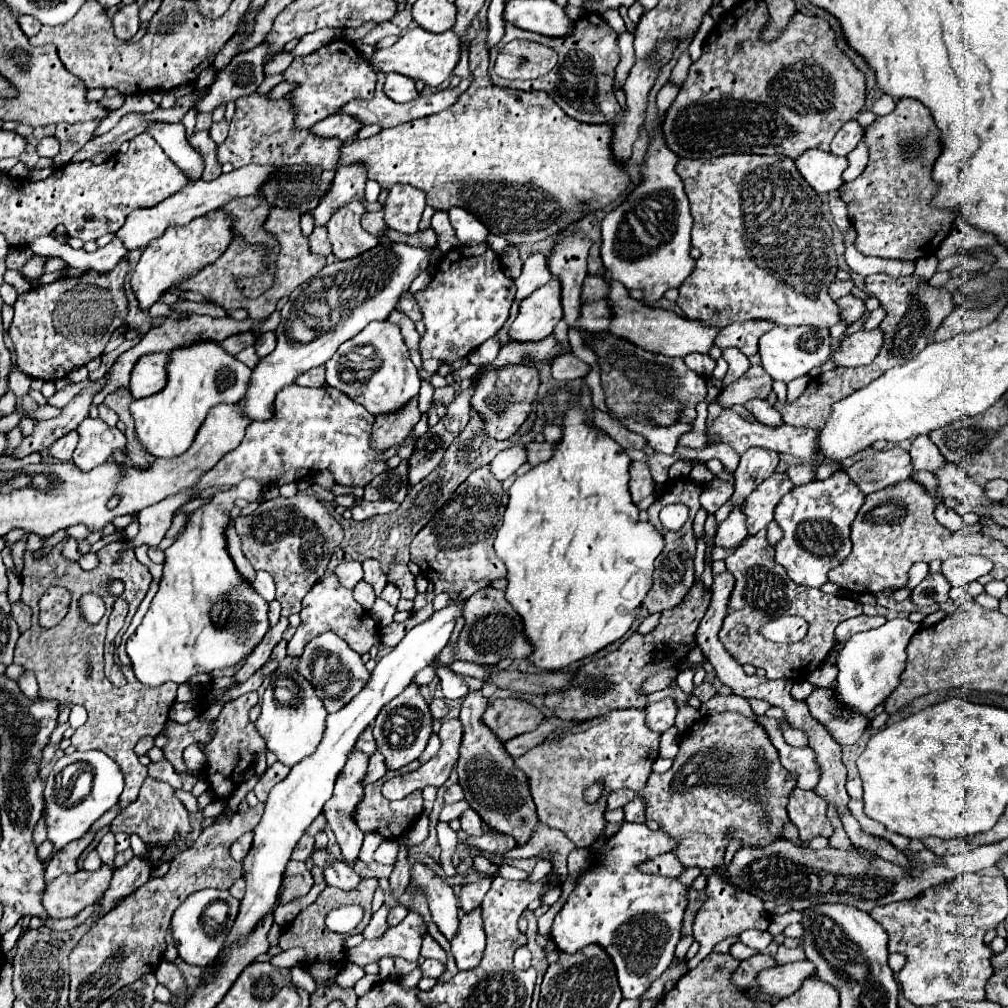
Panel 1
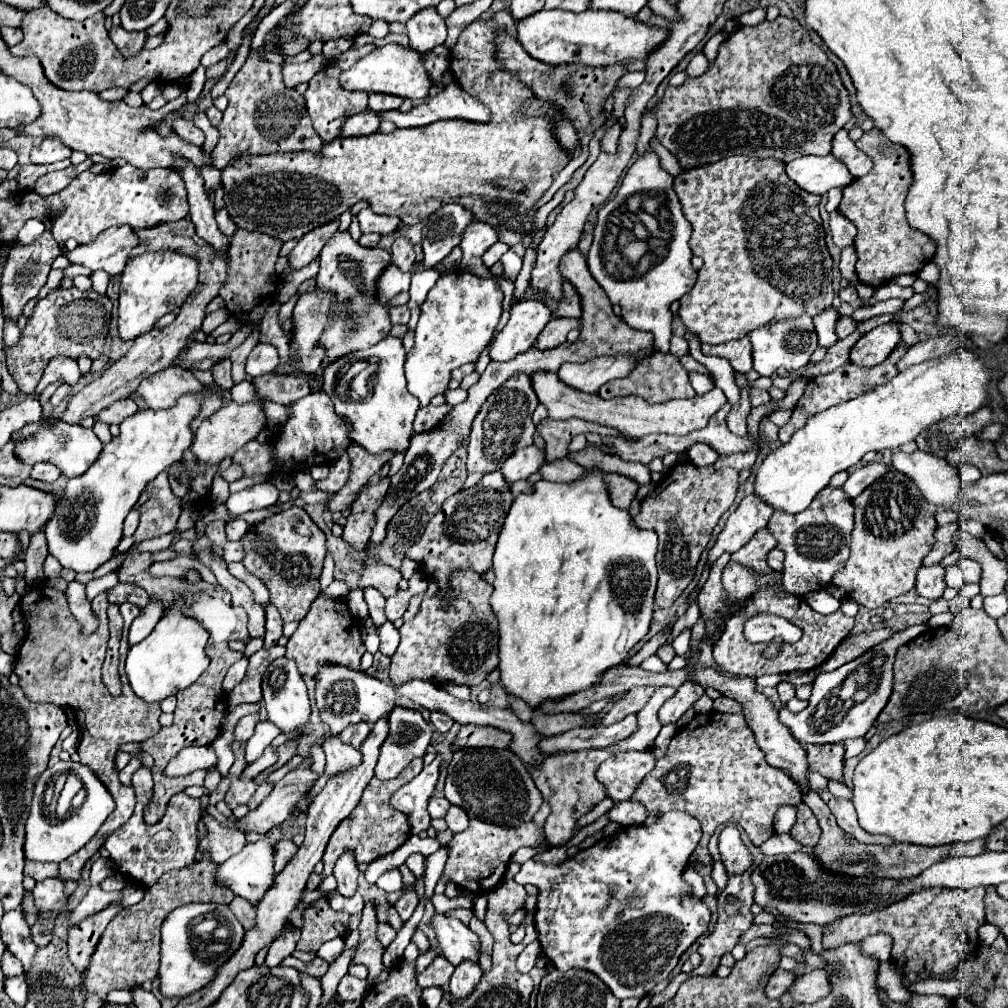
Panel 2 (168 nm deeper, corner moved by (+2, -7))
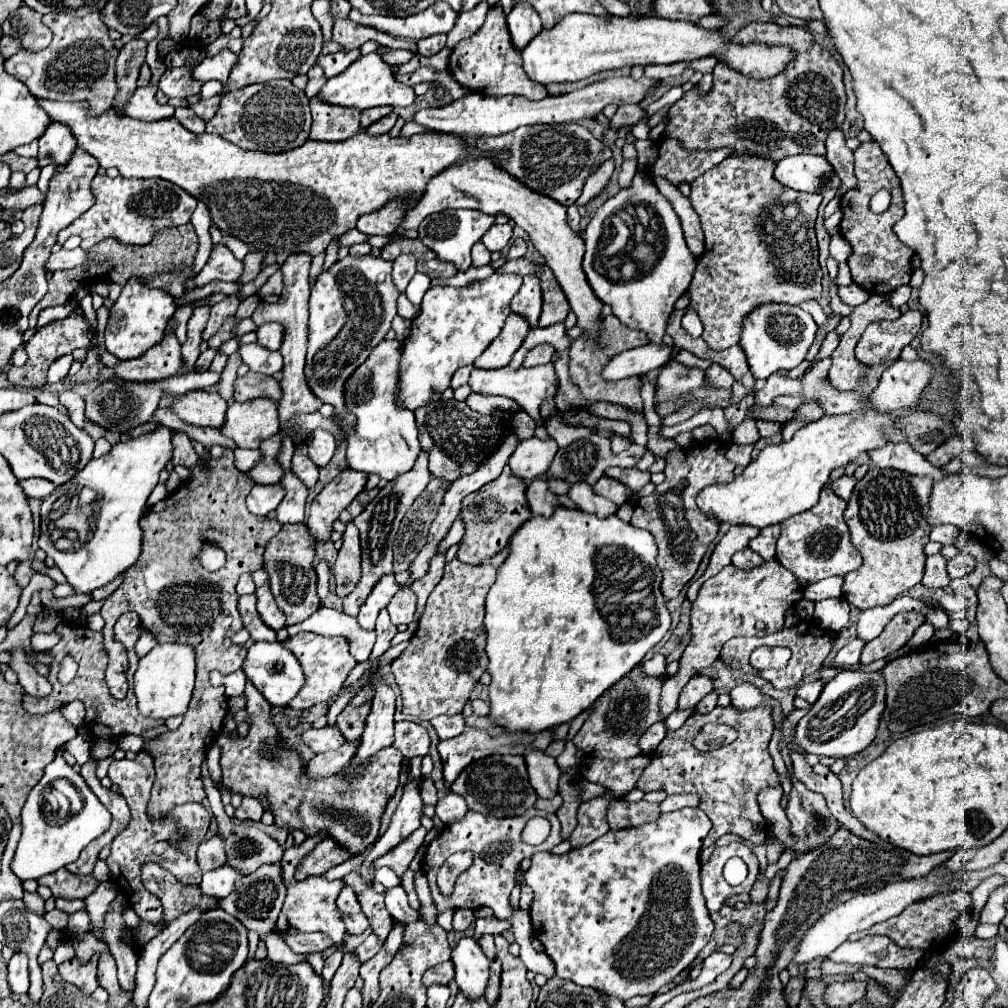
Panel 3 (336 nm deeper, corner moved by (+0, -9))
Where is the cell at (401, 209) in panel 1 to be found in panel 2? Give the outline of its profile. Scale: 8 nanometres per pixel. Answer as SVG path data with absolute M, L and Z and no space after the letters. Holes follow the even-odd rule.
M397 236L391 248L391 256L393 256L393 262L397 262L401 270L409 270L409 266L413 266L415 262L413 242L407 236Z

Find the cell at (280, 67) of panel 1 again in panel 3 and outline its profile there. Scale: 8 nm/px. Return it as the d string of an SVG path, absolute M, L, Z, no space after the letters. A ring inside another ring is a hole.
M359 50L327 54L327 56L319 56L319 66L323 66L327 78L333 78L333 76L341 74L347 66L351 66L357 58L359 58Z

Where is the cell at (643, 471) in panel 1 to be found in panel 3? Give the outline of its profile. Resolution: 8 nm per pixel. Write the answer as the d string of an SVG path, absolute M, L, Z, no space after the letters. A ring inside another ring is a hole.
M601 476L597 480L597 484L593 486L593 492L607 498L607 500L611 500L611 502L615 502L617 506L625 504L629 500L629 496L631 496L631 490L627 490L627 486L623 486L621 482L617 482L617 480L609 478L609 476Z

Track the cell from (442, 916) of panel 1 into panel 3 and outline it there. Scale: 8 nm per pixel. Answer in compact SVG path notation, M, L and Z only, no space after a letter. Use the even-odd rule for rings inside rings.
M461 938L451 960L455 964L455 980L459 990L469 1000L483 998L489 982L489 960L481 946L473 938Z

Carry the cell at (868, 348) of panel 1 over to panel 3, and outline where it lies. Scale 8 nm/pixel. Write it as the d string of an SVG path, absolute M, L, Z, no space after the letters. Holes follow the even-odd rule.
M909 310L895 322L871 322L855 347L855 357L867 366L899 358L903 346L907 346L919 332L921 322L923 314L919 310Z

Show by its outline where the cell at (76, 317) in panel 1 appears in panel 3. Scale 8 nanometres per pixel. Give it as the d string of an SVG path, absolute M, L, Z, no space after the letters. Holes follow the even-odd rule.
M77 310L73 316L69 316L69 318L61 320L61 322L47 324L41 330L37 330L33 334L33 338L25 344L25 350L27 350L27 356L29 356L27 364L23 368L9 368L9 372L7 372L9 382L13 386L17 386L17 388L39 390L47 382L47 368L51 366L51 362L55 362L57 358L61 358L65 354L71 354L75 348L89 350L91 342L93 342L93 336L87 330L87 324L85 324L85 320L81 316L81 310Z

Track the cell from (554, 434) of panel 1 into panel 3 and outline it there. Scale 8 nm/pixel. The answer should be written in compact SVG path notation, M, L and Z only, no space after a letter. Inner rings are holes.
M609 468L609 476L623 482L633 494L637 496L639 488L643 488L649 482L649 472L641 472L637 468Z

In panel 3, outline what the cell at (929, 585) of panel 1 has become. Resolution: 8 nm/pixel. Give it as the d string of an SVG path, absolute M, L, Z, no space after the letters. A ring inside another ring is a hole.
M941 554L935 556L927 556L925 562L925 574L923 574L923 584L931 586L931 588L945 588L949 584L949 576L947 576L947 568L945 568L947 560Z

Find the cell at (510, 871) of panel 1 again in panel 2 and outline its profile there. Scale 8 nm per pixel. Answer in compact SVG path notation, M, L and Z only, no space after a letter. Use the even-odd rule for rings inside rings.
M667 812L665 816L657 818L657 822L653 826L623 826L619 832L615 832L613 836L605 836L603 840L599 840L597 844L593 844L591 848L579 850L573 858L567 858L563 864L559 866L549 866L549 864L539 864L533 860L527 860L525 864L521 864L521 870L515 874L515 882L517 884L535 884L539 888L539 902L537 902L537 912L535 912L535 926L539 930L539 942L543 948L543 954L555 964L555 968L559 970L569 970L569 968L585 968L593 974L597 974L607 986L609 990L619 998L643 998L649 994L651 988L655 988L655 984L659 984L663 978L667 978L671 974L671 970L677 966L681 954L701 936L707 932L707 924L709 924L709 908L707 904L703 904L703 900L695 898L689 894L689 886L679 878L681 872L687 868L687 860L693 854L693 850L697 848L701 838L701 826L699 822L685 814L685 812Z

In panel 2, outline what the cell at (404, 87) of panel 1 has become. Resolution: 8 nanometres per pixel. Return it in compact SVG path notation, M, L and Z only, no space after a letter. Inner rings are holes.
M373 92L369 96L369 110L381 112L381 110L397 110L403 104L401 96L389 96L389 94L379 94Z

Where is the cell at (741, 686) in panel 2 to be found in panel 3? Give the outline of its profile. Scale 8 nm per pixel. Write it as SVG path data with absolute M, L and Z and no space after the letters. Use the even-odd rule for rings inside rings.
M791 776L793 790L789 794L787 804L787 818L791 822L791 836L795 838L795 854L811 852L825 842L839 830L839 822L827 810L825 798L807 790L799 780Z

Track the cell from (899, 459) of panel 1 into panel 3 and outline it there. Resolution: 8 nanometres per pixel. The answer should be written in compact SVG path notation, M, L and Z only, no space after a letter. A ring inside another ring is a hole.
M841 476L839 480L831 482L831 484L829 484L829 488L831 488L839 498L847 500L847 498L851 496L851 490L855 488L855 484L857 484L857 480L855 480L853 476Z

